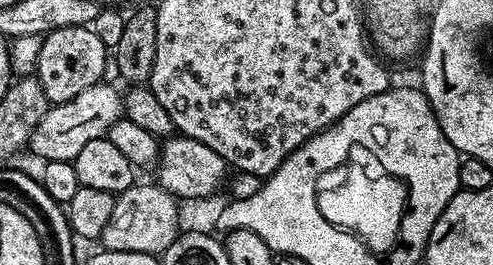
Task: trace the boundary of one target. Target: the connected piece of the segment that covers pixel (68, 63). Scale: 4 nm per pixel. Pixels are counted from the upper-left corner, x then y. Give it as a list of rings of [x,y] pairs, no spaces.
[[[89,25],[56,28],[42,38],[36,75],[51,104],[66,102],[85,89],[99,85],[103,81],[102,73],[106,70],[106,62],[108,66],[106,42],[94,28]]]

